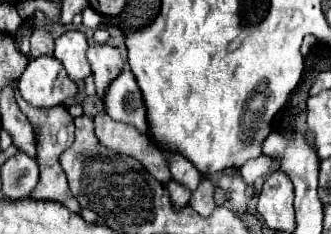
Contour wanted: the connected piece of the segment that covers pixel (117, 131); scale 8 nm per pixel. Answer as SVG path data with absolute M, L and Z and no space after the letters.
M106 113L94 115L92 121L94 121L94 133L104 147L134 157L150 171L150 175L154 175L162 183L168 183L172 179L166 157L154 145L150 145L144 133L126 123L110 119Z

